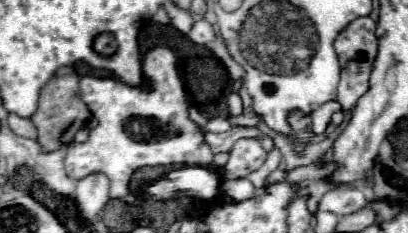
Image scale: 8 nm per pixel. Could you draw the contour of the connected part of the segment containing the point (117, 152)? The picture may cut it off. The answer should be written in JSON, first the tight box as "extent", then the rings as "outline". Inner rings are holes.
{"extent":[65,46,213,207],"outline":[[[164,46],[149,49],[143,55],[143,75],[145,75],[147,89],[125,85],[123,81],[113,79],[113,77],[87,75],[81,79],[81,83],[79,83],[81,95],[83,95],[83,101],[87,103],[89,111],[97,119],[97,127],[91,129],[87,141],[69,143],[67,157],[65,157],[65,171],[71,179],[79,181],[91,173],[103,173],[109,179],[109,197],[119,199],[133,207],[141,207],[145,203],[145,199],[141,195],[133,193],[129,187],[131,175],[139,167],[143,167],[143,165],[209,165],[209,163],[213,163],[213,151],[203,141],[203,129],[189,117],[189,105],[187,105],[183,81],[181,81],[179,69],[177,69],[177,55]]]}

